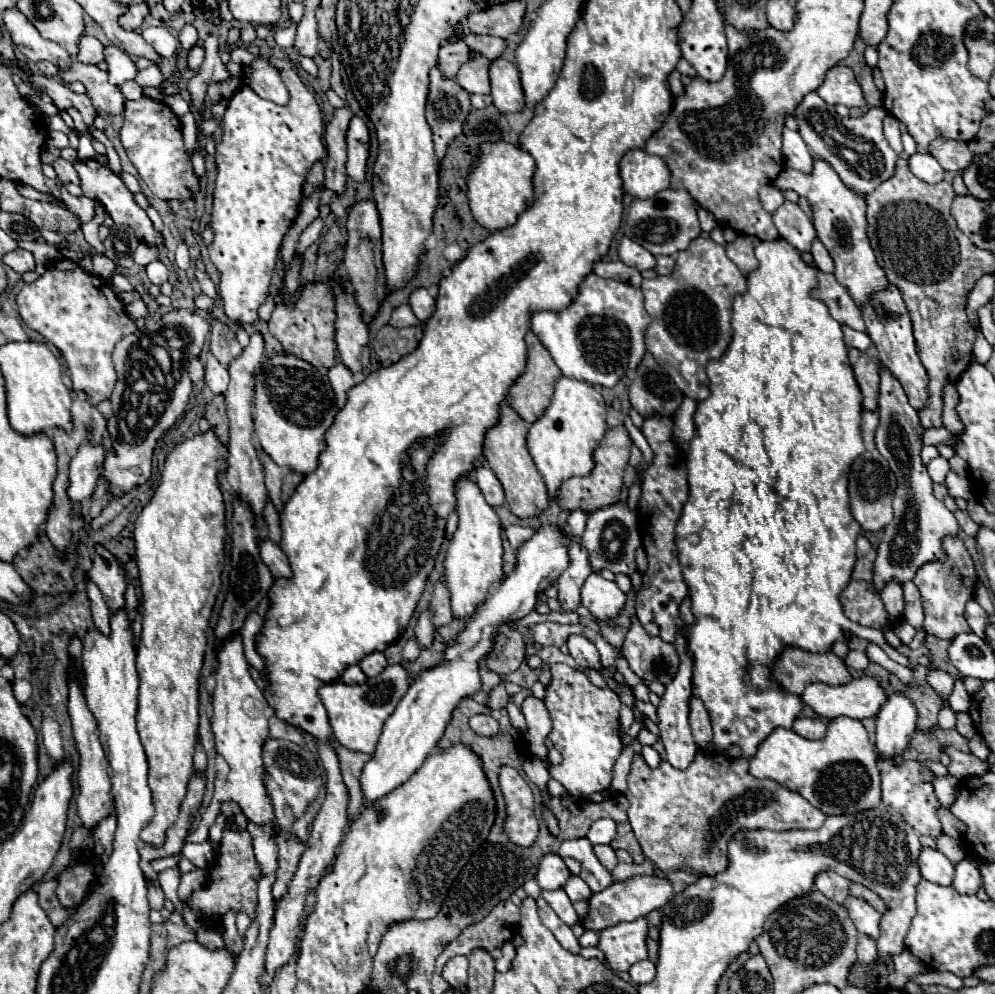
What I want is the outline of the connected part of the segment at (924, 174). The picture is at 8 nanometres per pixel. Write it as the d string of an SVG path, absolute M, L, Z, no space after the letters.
M915 152L909 158L909 168L915 176L919 176L919 180L927 182L927 184L935 184L943 180L945 170L939 166L937 158L933 158L929 152Z

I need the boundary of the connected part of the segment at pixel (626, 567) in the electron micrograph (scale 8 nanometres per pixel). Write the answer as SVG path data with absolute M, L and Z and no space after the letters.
M615 502L607 508L595 510L587 522L585 534L581 538L589 552L589 564L595 572L611 570L613 574L633 574L635 572L635 550L641 544L637 530L637 516L627 508L627 504Z

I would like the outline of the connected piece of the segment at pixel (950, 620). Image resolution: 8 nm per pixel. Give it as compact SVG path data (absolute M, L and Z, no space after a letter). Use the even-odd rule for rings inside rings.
M959 538L943 540L943 548L947 552L947 560L925 564L923 568L919 568L913 582L917 584L921 598L923 598L925 630L933 636L949 640L951 636L957 636L961 632L971 632L963 610L965 610L967 600L975 592L975 566L973 566L969 552L965 550L965 546ZM963 572L965 572L965 578L963 578Z

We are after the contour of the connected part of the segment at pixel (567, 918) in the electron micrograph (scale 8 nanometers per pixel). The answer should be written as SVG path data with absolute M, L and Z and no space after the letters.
M557 888L557 890L545 890L541 896L545 898L545 902L553 908L553 912L555 912L567 926L575 926L575 924L579 922L579 918L575 916L573 902L569 900L569 896L565 894L563 888Z

